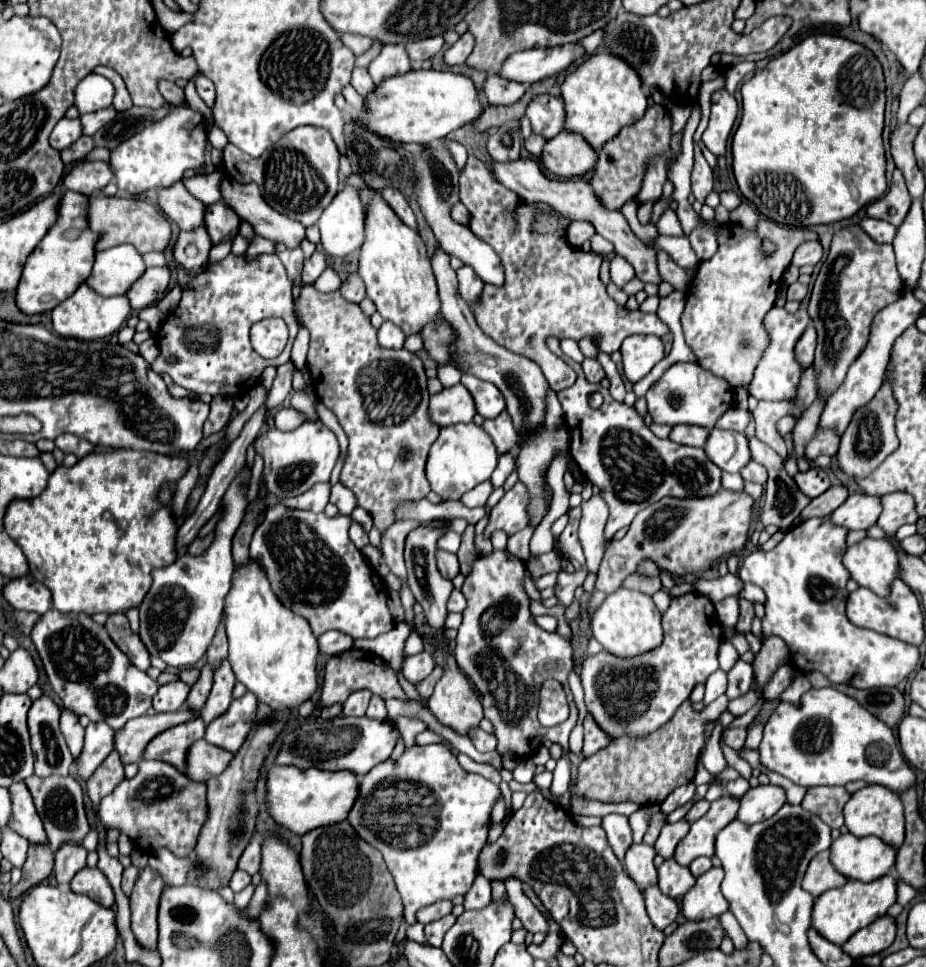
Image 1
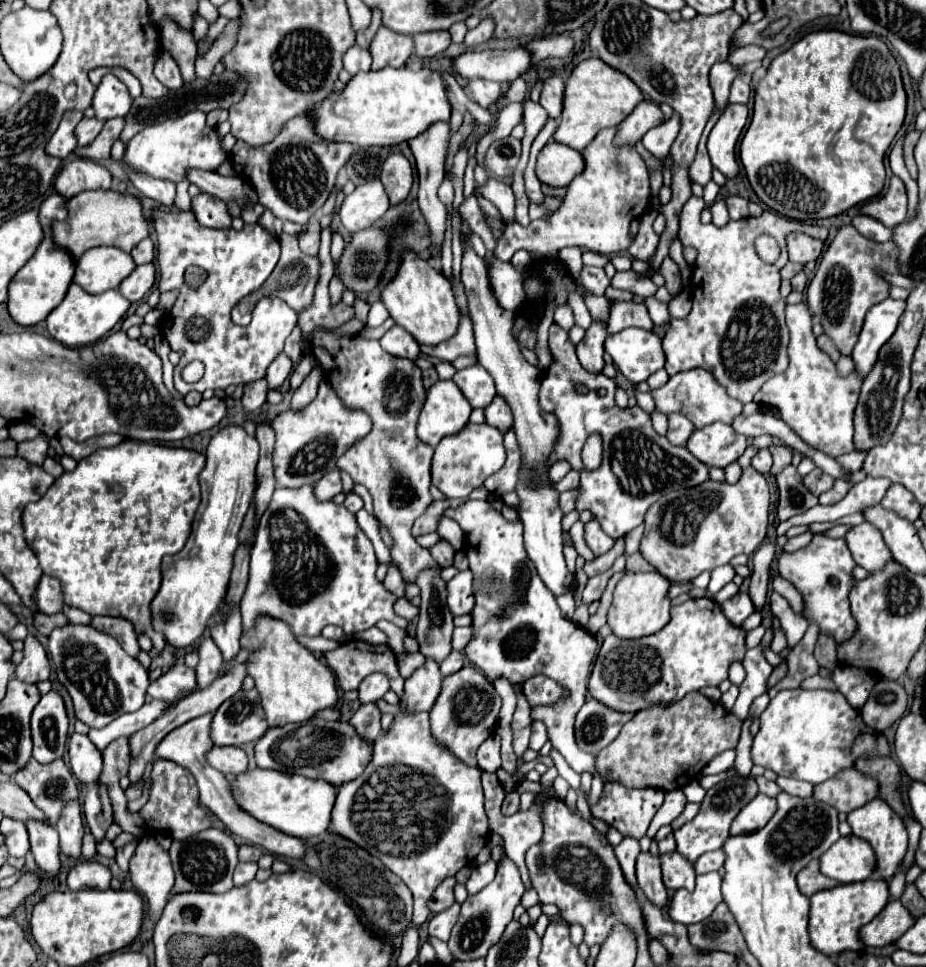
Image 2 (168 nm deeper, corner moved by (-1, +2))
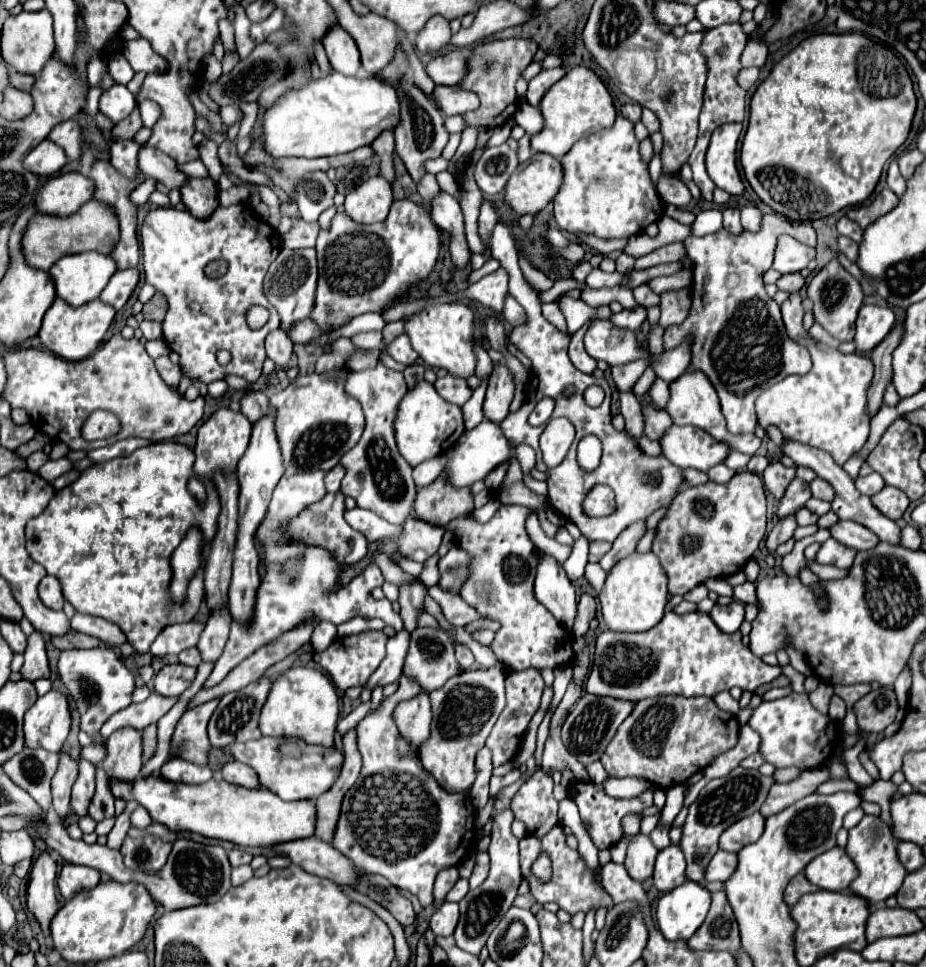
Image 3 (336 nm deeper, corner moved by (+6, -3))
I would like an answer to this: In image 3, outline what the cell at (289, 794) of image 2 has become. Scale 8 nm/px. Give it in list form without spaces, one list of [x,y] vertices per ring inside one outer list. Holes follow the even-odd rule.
[[[149,776],[149,778],[137,778],[133,782],[121,782],[121,780],[111,780],[111,790],[119,798],[135,798],[141,806],[145,806],[155,822],[165,824],[169,830],[189,830],[197,832],[207,838],[215,840],[227,840],[233,844],[241,846],[273,846],[281,842],[291,842],[299,838],[309,838],[315,834],[315,824],[317,824],[317,810],[311,800],[295,800],[295,802],[285,802],[271,790],[259,786],[259,788],[245,788],[239,784],[231,782],[203,782],[203,784],[169,784],[159,776]]]

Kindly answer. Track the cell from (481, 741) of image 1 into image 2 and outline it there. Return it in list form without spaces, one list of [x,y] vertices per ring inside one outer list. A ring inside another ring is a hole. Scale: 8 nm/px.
[[[492,735],[488,737],[480,749],[478,749],[478,767],[482,771],[494,773],[500,769],[500,737]]]

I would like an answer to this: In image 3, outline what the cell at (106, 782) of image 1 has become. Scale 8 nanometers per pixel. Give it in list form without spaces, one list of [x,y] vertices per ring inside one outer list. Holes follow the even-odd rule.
[[[117,730],[105,742],[107,754],[101,762],[109,778],[131,782],[141,770],[141,732],[139,730]]]

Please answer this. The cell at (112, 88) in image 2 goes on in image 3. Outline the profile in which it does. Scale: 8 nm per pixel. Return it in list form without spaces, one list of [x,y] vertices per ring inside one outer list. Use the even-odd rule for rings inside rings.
[[[117,84],[117,86],[111,86],[109,90],[105,90],[99,100],[99,112],[103,116],[107,116],[113,124],[127,118],[135,110],[135,106],[137,104],[135,104],[133,94],[123,84]]]

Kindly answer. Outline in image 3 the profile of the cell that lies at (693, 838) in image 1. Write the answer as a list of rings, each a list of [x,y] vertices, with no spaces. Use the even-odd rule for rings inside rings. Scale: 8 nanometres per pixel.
[[[735,768],[729,772],[729,776],[711,780],[697,796],[697,800],[689,806],[689,816],[683,824],[683,836],[681,836],[681,850],[687,860],[687,880],[701,882],[705,866],[709,864],[709,858],[717,852],[717,840],[725,828],[729,828],[733,822],[741,820],[743,816],[749,816],[759,810],[759,806],[765,802],[765,796],[769,788],[773,786],[771,776],[761,776],[757,770],[745,770]]]

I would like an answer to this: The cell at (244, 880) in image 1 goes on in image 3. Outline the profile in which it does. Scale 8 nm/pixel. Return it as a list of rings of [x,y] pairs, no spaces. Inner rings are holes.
[[[239,866],[239,868],[233,868],[231,884],[233,886],[241,886],[241,884],[245,884],[251,878],[253,878],[253,868],[251,866]]]

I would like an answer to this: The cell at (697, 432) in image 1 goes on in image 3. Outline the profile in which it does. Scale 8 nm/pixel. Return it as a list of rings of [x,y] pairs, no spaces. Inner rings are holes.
[[[643,408],[643,416],[645,416],[645,434],[651,440],[659,440],[665,436],[665,430],[669,430],[673,426],[673,420],[669,418],[669,414],[665,410],[657,410],[657,408]]]

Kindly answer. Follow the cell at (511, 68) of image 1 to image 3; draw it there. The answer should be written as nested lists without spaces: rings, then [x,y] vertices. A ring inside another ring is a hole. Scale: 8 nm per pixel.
[[[453,50],[443,56],[437,56],[427,64],[425,72],[433,78],[435,84],[461,84],[467,72],[467,54],[463,50]]]

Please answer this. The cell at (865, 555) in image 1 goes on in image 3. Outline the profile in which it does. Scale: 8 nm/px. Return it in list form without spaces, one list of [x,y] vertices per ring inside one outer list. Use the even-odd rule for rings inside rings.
[[[839,520],[835,526],[831,526],[829,532],[837,542],[845,544],[847,548],[853,548],[855,552],[865,552],[879,544],[877,534],[851,520]]]

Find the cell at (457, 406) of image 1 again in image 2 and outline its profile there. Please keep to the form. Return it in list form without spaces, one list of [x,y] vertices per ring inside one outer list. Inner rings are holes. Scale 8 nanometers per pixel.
[[[436,381],[426,391],[426,401],[418,417],[416,435],[430,447],[436,447],[442,437],[458,433],[470,417],[472,407],[452,381]]]

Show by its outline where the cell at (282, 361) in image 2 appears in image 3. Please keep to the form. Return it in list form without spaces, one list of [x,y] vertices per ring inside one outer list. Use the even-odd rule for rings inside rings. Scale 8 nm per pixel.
[[[275,330],[273,334],[269,334],[269,338],[265,340],[265,350],[267,356],[279,366],[285,368],[293,356],[293,342],[287,338],[287,334],[283,330]]]

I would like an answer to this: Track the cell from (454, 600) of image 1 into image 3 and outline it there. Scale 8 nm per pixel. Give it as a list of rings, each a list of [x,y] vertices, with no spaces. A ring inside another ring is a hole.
[[[431,586],[431,588],[427,590],[427,594],[429,594],[433,600],[439,602],[445,618],[447,618],[453,626],[465,626],[465,624],[469,624],[471,620],[479,618],[479,614],[461,598],[461,594],[453,594],[453,592],[449,592],[449,590],[447,590],[447,594],[445,594],[445,590],[441,590],[439,586]]]

